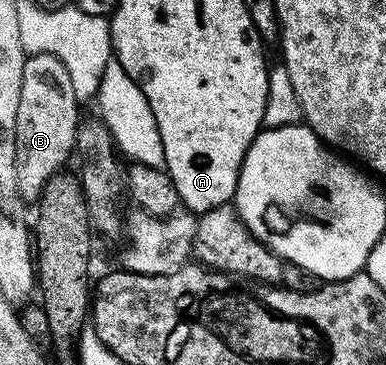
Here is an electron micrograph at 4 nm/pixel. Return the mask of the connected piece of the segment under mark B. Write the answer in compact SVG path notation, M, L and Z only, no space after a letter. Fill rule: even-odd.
M28 55L22 69L22 94L18 97L16 122L16 173L21 200L39 200L50 177L65 166L76 151L76 134L82 118L82 103L74 95L66 65L54 55Z

